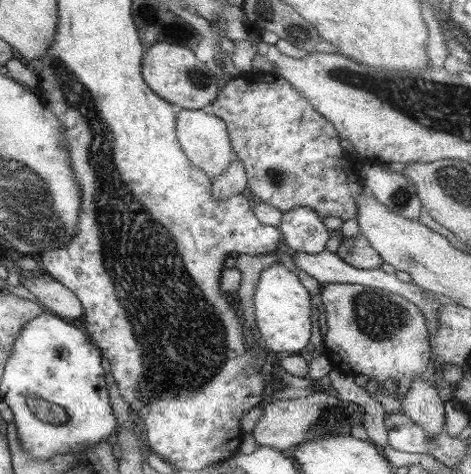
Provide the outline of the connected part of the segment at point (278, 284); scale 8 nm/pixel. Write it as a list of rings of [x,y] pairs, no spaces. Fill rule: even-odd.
[[[275,262],[261,270],[252,300],[255,325],[266,351],[298,354],[309,343],[311,335],[309,296],[296,273],[288,271],[281,262]]]

